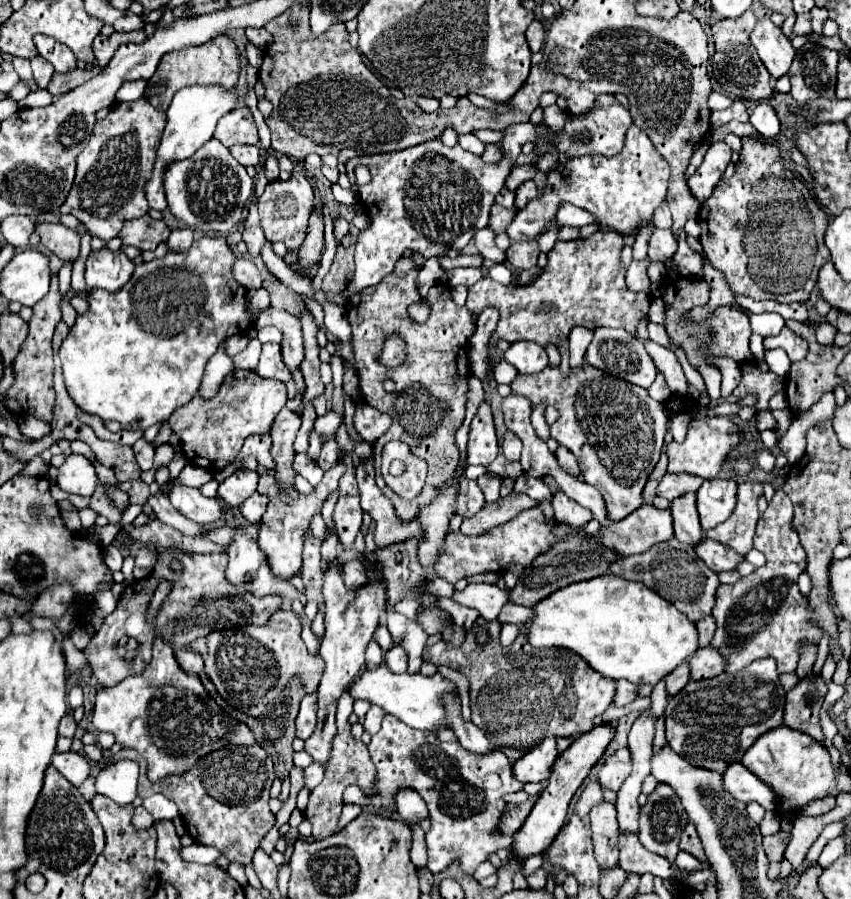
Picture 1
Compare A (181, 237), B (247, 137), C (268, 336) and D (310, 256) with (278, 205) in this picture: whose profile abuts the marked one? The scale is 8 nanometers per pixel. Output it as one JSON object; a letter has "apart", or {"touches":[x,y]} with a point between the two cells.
{"A":"apart","B":"apart","C":"apart","D":{"touches":[306,231]}}

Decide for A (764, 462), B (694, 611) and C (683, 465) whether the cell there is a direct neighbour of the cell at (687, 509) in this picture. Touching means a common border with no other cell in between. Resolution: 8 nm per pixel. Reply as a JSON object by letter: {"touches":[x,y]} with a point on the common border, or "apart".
{"A":"apart","B":{"touches":[683,543]},"C":"apart"}

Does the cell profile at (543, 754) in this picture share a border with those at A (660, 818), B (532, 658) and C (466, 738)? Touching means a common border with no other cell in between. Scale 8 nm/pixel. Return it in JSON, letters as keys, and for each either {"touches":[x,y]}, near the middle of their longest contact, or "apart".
{"A":"apart","B":{"touches":[540,742]},"C":"apart"}

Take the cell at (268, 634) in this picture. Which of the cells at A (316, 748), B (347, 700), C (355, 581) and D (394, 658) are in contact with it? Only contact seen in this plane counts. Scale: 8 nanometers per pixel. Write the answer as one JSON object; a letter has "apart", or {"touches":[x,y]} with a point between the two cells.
{"A":{"touches":[322,672]},"B":"apart","C":"apart","D":"apart"}

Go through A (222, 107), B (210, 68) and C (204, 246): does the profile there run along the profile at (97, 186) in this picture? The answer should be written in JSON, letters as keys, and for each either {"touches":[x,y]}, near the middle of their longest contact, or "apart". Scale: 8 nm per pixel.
{"A":{"touches":[154,162]},"B":{"touches":[153,105]},"C":"apart"}

